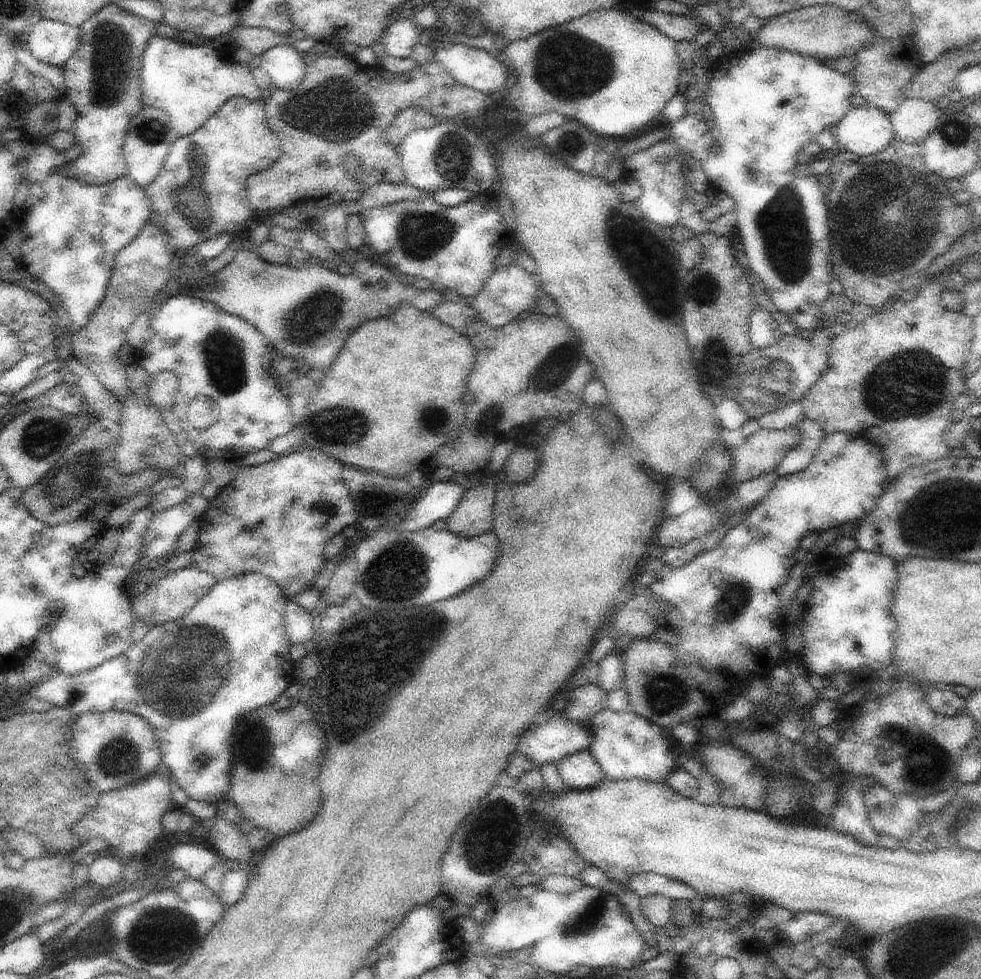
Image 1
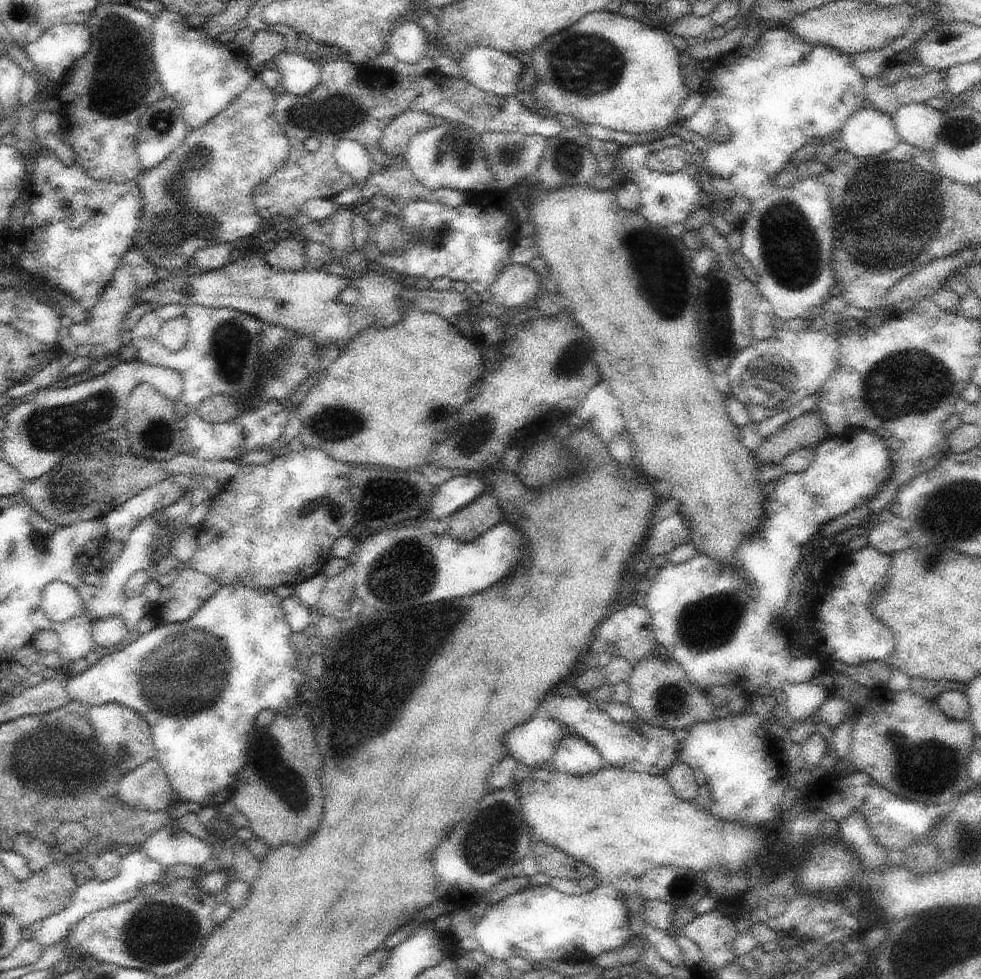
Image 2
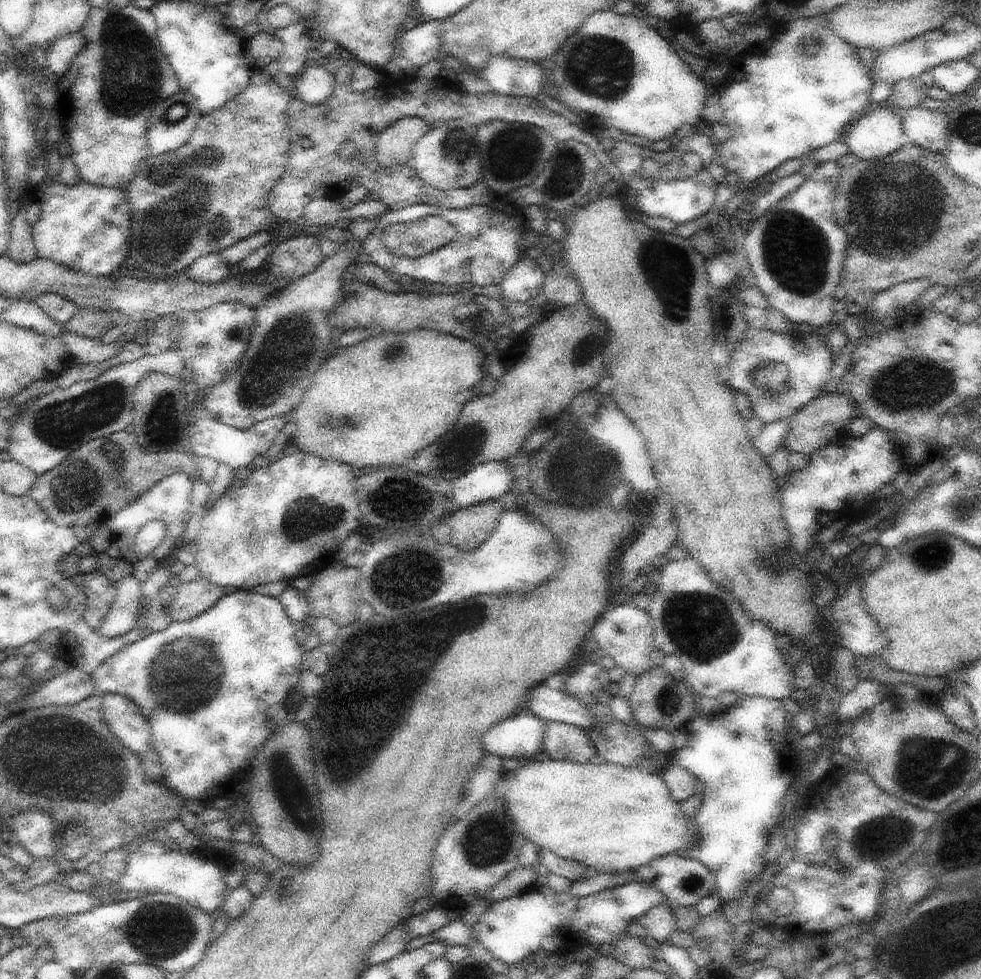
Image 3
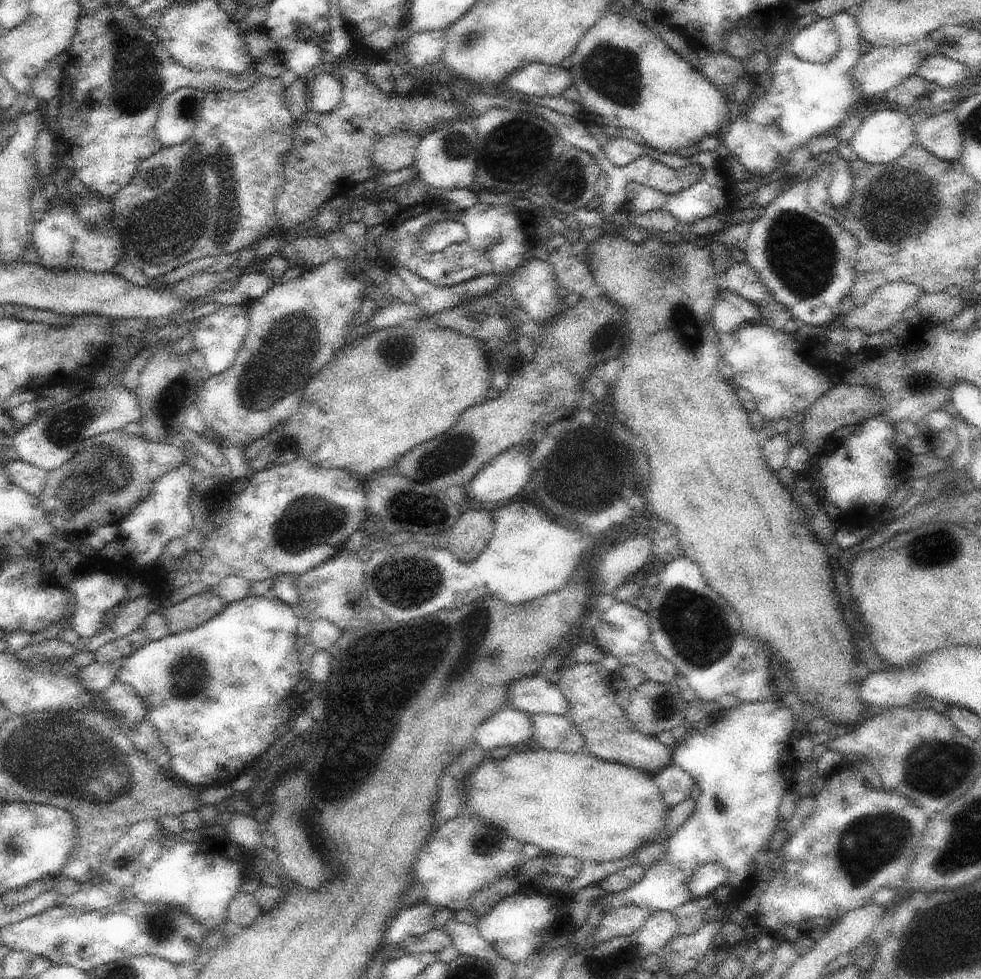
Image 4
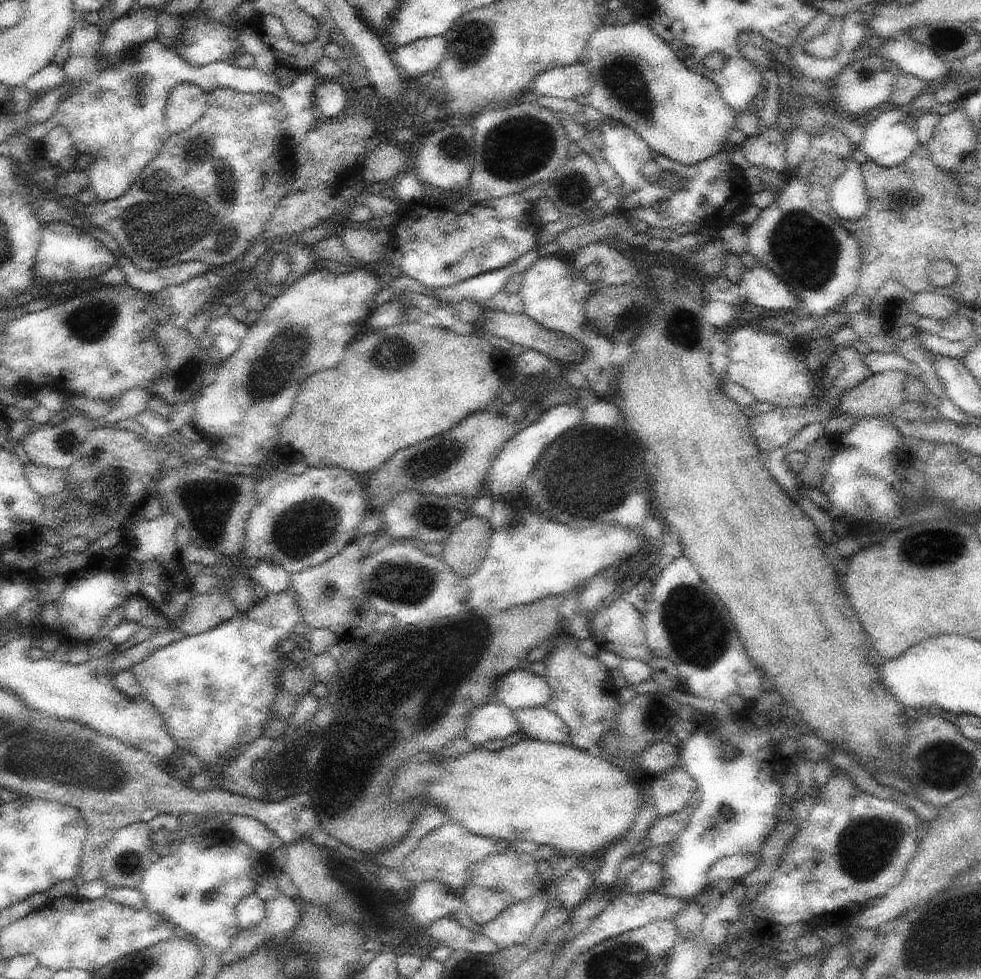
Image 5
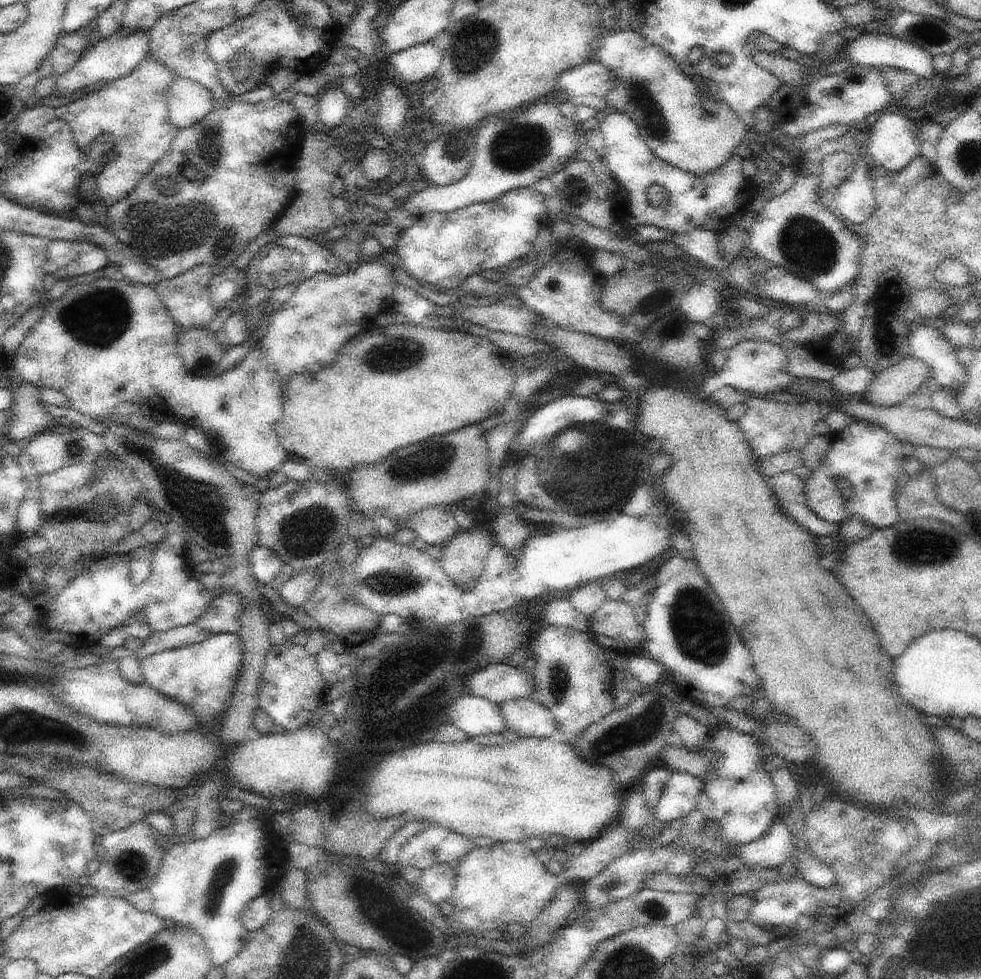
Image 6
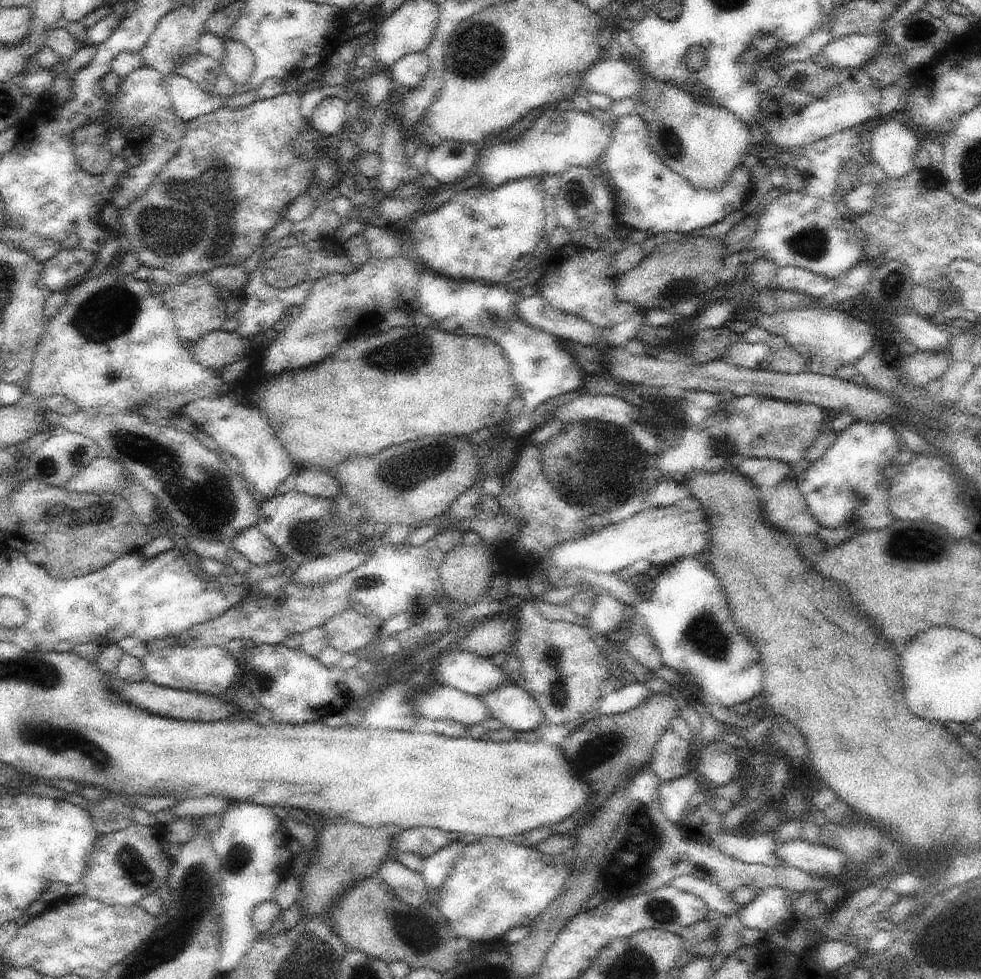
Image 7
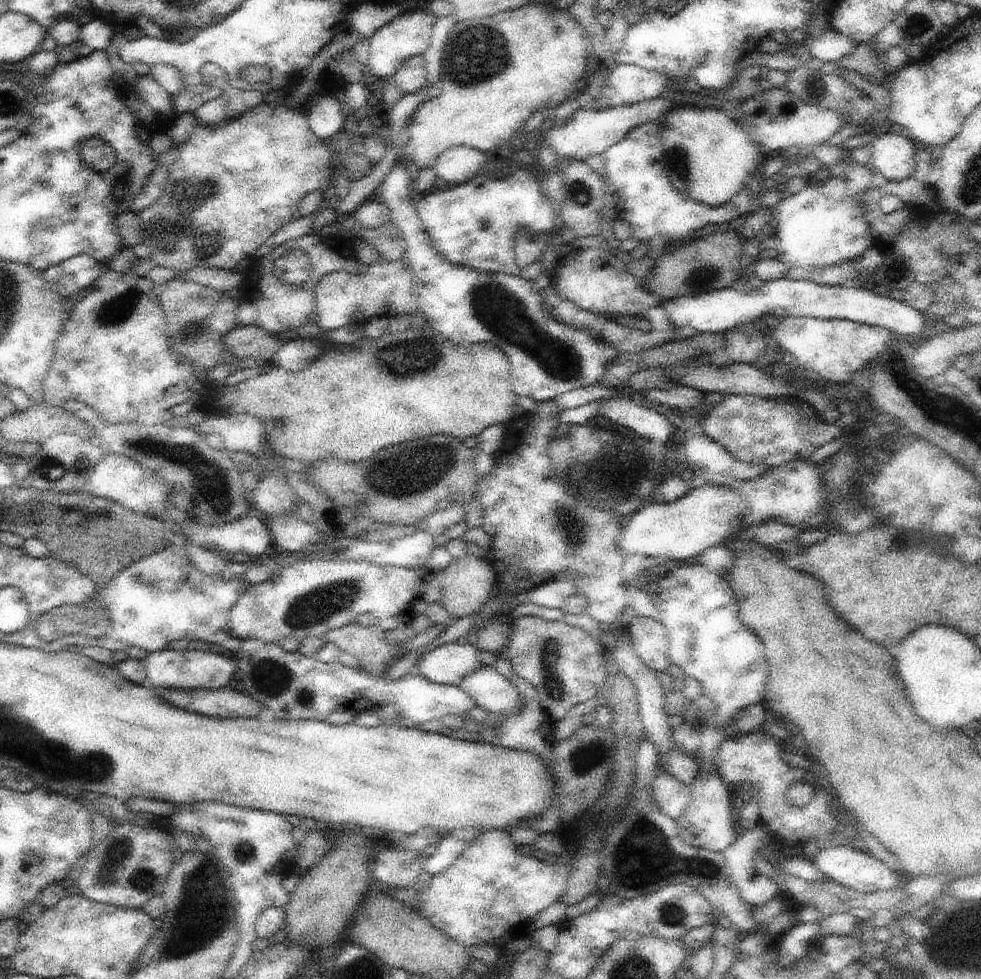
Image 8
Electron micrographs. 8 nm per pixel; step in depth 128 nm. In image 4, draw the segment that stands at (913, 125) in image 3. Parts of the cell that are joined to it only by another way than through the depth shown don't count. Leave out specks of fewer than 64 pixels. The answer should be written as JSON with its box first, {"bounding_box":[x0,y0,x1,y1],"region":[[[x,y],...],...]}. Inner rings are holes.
{"bounding_box":[915,112,965,162],"region":[[[926,112],[915,118],[916,136],[930,154],[946,162],[958,162],[965,149],[962,126],[954,112]]]}

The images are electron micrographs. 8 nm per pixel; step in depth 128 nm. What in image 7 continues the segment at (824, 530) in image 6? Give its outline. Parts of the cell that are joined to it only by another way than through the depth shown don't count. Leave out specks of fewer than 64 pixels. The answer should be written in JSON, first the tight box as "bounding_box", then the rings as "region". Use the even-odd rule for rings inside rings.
{"bounding_box":[766,477,821,538],"region":[[[786,477],[776,484],[766,504],[766,520],[780,530],[788,530],[792,538],[820,532],[821,526],[810,512],[796,479]]]}

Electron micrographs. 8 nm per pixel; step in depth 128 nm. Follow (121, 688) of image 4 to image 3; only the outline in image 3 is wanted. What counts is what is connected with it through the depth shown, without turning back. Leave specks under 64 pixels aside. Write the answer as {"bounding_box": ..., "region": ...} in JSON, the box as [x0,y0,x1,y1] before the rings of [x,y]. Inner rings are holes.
{"bounding_box":[102,694,153,758],"region":[[[122,694],[102,696],[102,714],[112,734],[140,758],[153,744],[151,726],[136,702]]]}

